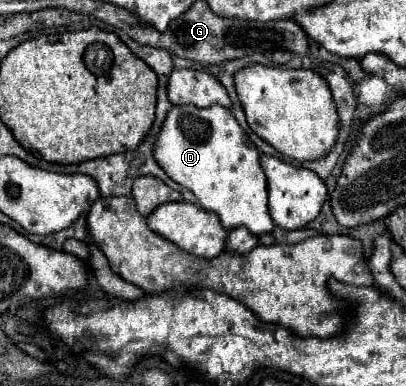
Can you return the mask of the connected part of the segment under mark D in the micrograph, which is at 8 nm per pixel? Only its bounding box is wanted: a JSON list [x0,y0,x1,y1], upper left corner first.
[155,106,275,236]

